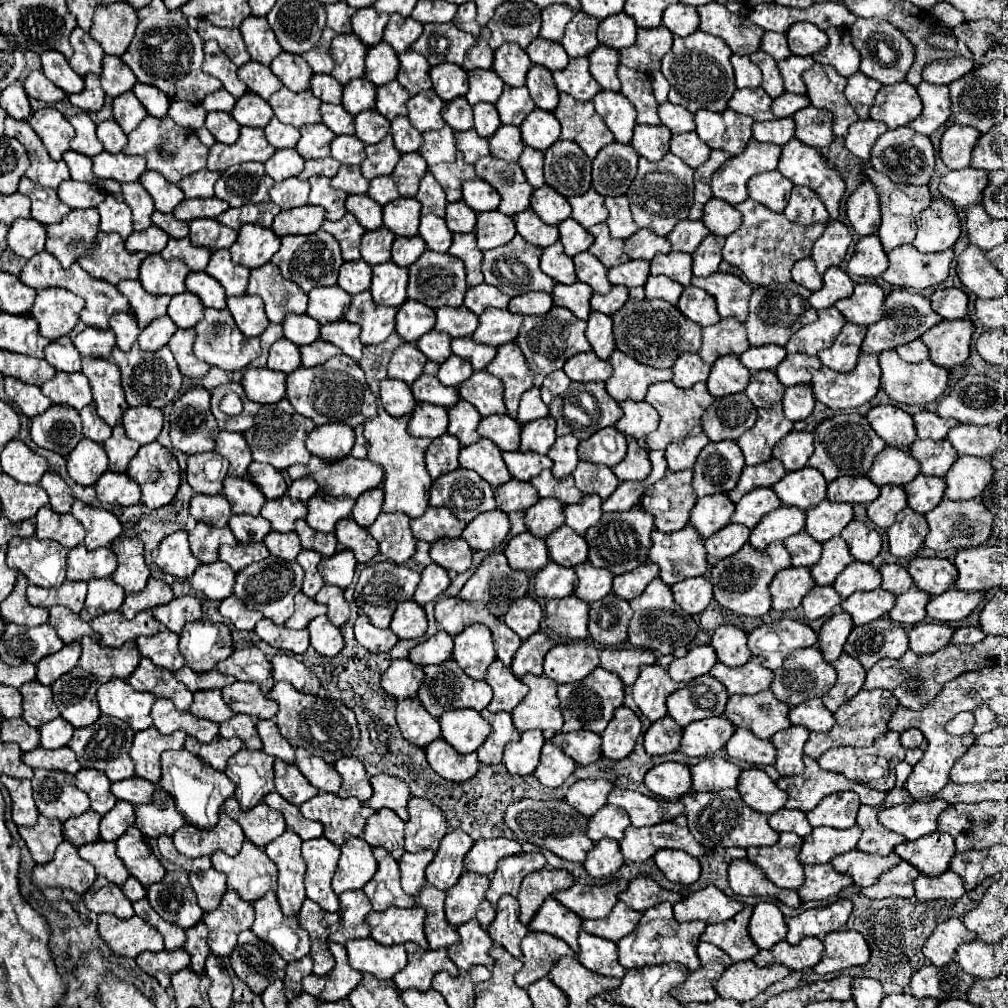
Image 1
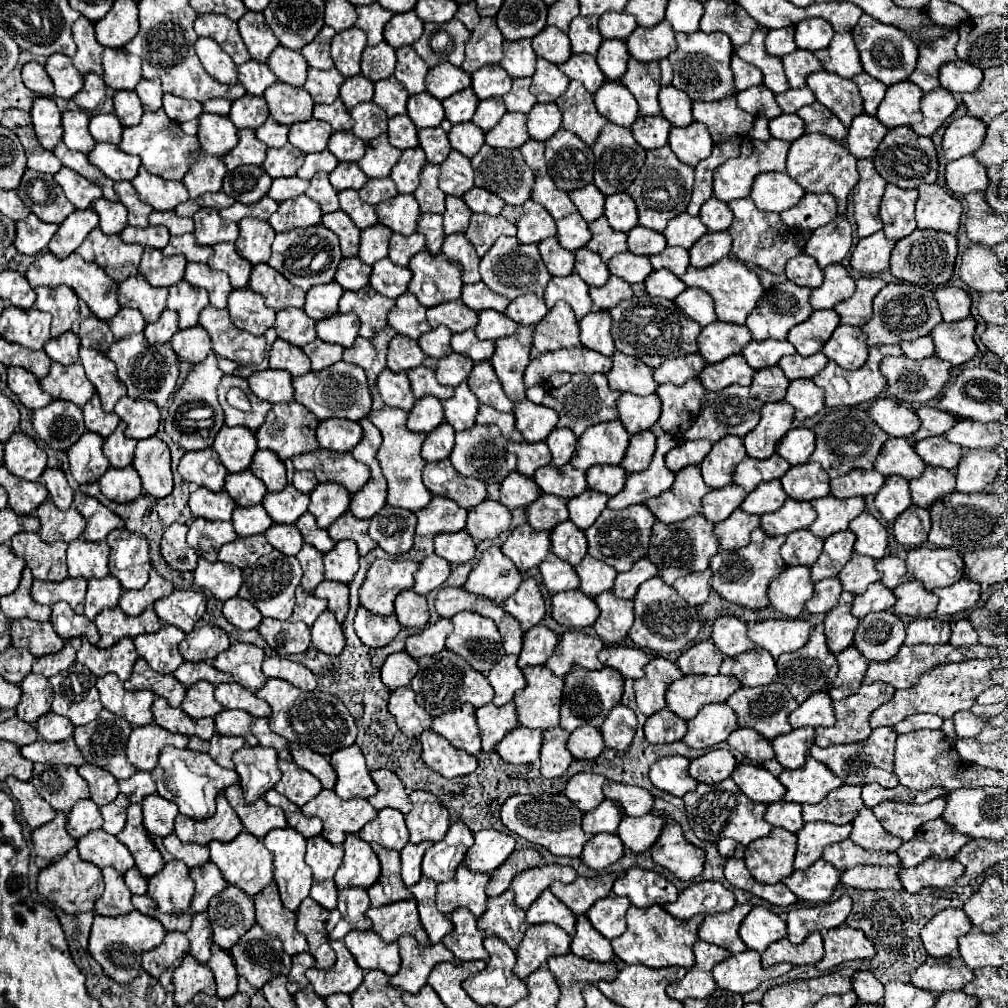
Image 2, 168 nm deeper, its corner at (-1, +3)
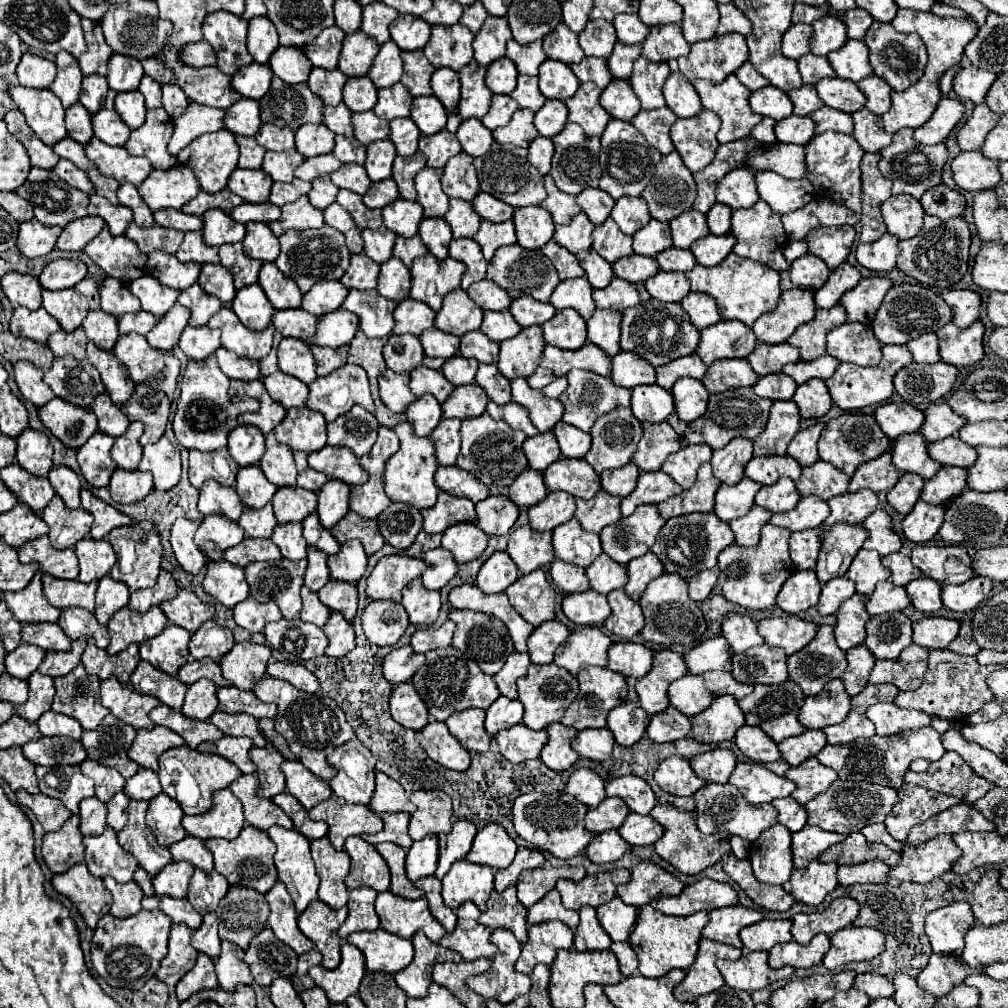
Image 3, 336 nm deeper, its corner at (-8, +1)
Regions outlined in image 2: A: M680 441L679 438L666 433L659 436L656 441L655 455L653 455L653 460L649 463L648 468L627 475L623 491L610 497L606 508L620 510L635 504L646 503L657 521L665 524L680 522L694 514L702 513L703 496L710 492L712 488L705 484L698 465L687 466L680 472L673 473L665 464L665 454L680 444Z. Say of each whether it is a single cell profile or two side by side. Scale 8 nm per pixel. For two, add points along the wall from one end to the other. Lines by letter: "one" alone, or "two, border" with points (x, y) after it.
A: two, border (675, 473), (674, 480), (670, 486), (665, 491), (651, 497), (646, 503)

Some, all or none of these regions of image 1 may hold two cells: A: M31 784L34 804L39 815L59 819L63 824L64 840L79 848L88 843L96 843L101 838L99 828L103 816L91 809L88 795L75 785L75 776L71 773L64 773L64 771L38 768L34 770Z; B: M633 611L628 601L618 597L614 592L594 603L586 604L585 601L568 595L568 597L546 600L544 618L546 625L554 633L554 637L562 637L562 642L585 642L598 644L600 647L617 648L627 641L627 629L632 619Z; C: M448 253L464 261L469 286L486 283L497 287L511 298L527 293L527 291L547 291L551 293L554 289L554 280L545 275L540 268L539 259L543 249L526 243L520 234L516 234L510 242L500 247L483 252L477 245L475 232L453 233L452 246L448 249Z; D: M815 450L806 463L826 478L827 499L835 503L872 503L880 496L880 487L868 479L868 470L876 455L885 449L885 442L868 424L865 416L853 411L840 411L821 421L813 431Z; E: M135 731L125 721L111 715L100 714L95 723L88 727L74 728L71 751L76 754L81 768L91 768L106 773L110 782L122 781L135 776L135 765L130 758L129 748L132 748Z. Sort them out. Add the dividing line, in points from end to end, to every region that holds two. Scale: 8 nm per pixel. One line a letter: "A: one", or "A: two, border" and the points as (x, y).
A: two, border (90, 808), (87, 808), (81, 814), (68, 818), (63, 824)
B: two, border (590, 604), (586, 622), (589, 638)
C: two, border (483, 252), (480, 271), (485, 282)
D: two, border (866, 475), (838, 476), (827, 483)
E: one

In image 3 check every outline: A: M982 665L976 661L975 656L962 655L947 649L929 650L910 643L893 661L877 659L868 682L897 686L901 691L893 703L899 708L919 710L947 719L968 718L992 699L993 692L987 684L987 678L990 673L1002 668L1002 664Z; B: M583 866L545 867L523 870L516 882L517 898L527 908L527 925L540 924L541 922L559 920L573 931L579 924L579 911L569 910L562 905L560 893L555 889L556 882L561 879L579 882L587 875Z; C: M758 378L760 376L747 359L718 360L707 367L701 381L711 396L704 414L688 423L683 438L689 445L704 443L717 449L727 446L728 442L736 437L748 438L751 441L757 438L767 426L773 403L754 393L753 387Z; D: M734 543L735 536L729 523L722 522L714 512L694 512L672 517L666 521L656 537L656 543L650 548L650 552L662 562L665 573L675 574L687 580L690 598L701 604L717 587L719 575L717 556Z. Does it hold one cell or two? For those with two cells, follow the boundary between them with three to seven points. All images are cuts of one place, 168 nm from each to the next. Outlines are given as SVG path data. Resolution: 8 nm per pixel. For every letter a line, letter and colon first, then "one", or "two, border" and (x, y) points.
A: two, border (929, 650), (921, 684), (916, 689), (901, 691)
B: two, border (554, 889), (550, 889), (527, 908)
C: two, border (752, 387), (734, 387), (711, 395)
D: two, border (716, 567), (702, 569), (687, 581)

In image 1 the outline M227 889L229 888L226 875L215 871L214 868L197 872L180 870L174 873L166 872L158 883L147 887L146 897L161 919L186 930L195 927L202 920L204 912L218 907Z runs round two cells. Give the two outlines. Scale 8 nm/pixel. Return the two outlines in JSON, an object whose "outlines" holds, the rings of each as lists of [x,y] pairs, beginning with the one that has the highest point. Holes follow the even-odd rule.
{"outlines":[[[[214,868],[207,871],[187,872],[187,875],[202,911],[208,912],[218,907],[222,895],[229,889],[226,875],[215,871]]],[[[183,870],[166,872],[158,883],[147,887],[146,897],[161,919],[185,930],[195,927],[204,915]]]]}

